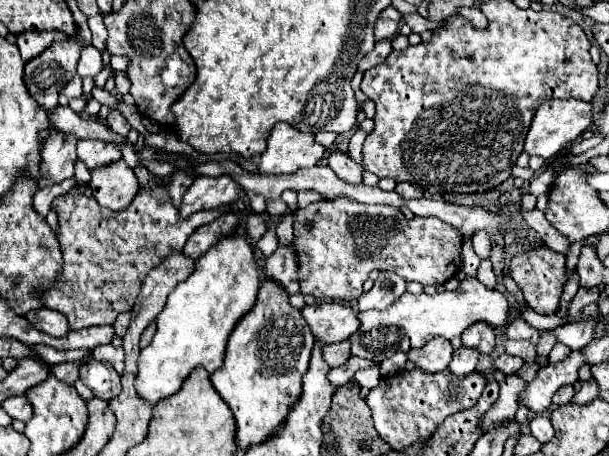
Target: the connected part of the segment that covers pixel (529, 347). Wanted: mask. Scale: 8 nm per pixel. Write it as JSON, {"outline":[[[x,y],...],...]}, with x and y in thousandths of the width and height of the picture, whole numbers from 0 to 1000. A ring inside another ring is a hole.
{"outline":[[[833,746],[829,750],[829,772],[859,785],[862,794],[875,794],[882,785],[878,776],[878,754],[872,746]]]}

